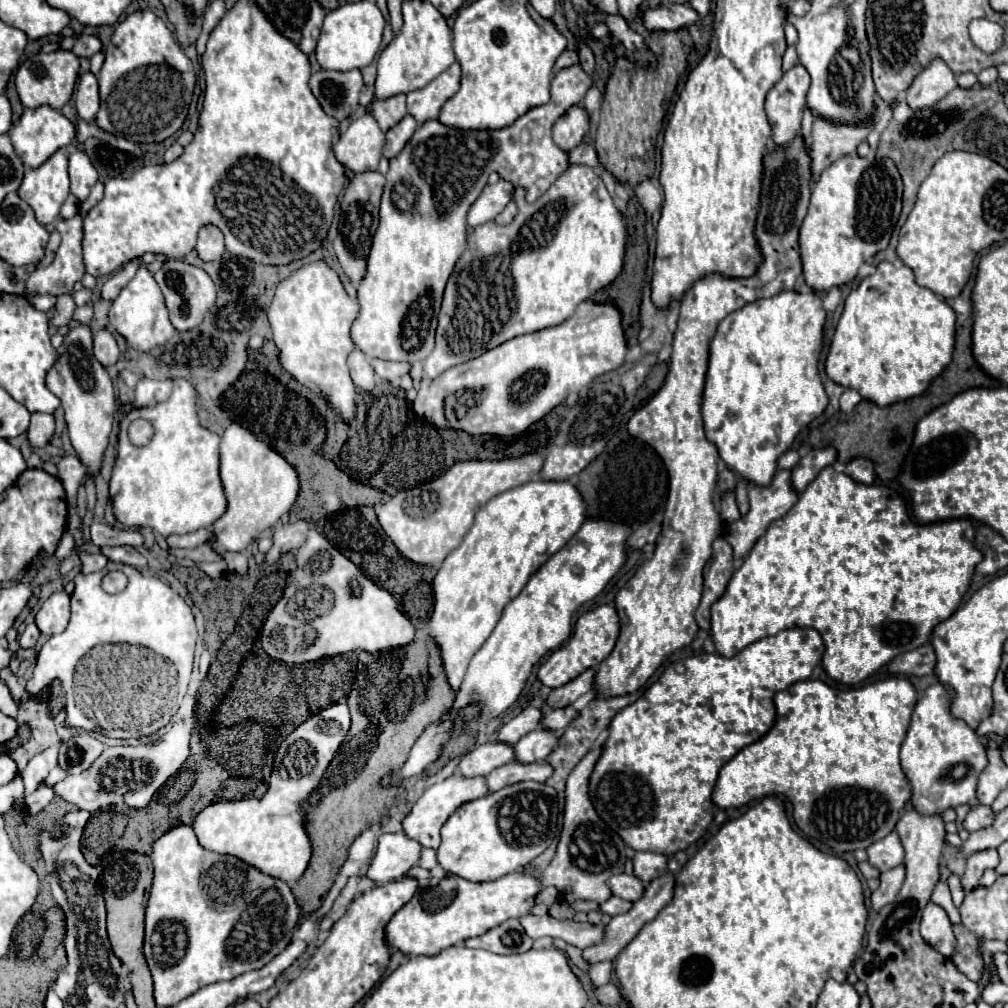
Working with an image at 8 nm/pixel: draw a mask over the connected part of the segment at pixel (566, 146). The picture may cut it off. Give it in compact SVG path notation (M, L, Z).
M572 106L572 110L568 110L568 114L564 114L556 122L552 136L560 150L570 152L572 148L576 148L582 142L582 138L588 132L590 132L590 116L586 114L586 110L582 106Z

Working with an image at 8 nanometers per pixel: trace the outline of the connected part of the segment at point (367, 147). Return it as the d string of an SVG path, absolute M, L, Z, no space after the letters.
M368 112L350 122L348 130L334 146L334 154L344 168L350 168L354 174L360 174L378 168L382 146L384 132L380 130L374 116Z

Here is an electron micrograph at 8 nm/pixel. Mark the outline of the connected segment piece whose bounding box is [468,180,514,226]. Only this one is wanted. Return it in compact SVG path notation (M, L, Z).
M498 180L494 186L488 184L470 208L468 224L480 226L480 224L486 224L486 222L494 220L504 210L504 206L512 200L510 198L512 192L514 192L514 186L506 180Z

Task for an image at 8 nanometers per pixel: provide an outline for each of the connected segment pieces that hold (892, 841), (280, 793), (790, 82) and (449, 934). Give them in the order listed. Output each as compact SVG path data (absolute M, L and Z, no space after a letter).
M896 832L888 834L880 842L874 842L866 852L868 852L868 862L872 866L880 868L882 872L902 864L902 860L904 860L904 848L902 848L900 836Z
M336 702L302 722L276 750L268 792L260 800L216 802L196 816L194 830L216 830L216 852L230 854L256 870L294 886L304 874L312 846L304 830L300 802L320 784L324 770L338 752L350 728L350 710L344 702Z
M800 64L784 72L782 80L768 92L766 114L772 126L772 140L776 146L786 146L800 134L806 94L808 74L804 74L804 66Z
M524 872L506 874L506 876L502 876L498 880L490 880L490 882L470 882L460 876L452 876L452 874L446 878L430 878L426 884L422 884L416 890L418 894L414 894L414 898L406 906L402 906L394 914L394 918L388 922L388 926L386 926L388 946L392 950L400 950L410 956L438 954L440 950L454 946L458 942L464 942L466 938L476 938L476 936L488 932L490 928L506 922L508 918L522 918L522 916L530 914L536 894L542 892L542 888L544 886L540 884L538 878L534 878L532 874L524 874Z

